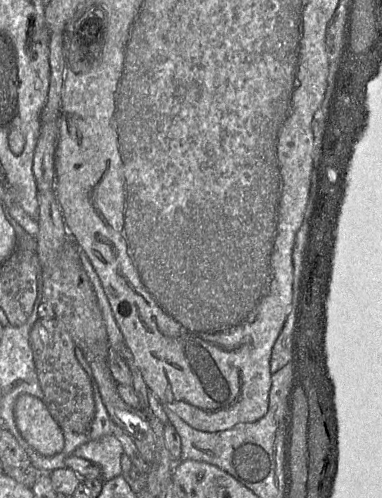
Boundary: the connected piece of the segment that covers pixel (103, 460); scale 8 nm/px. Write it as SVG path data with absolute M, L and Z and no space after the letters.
M106 435L98 440L89 441L74 451L75 456L100 466L103 481L109 481L122 473L121 456L123 453L121 443L114 435Z

